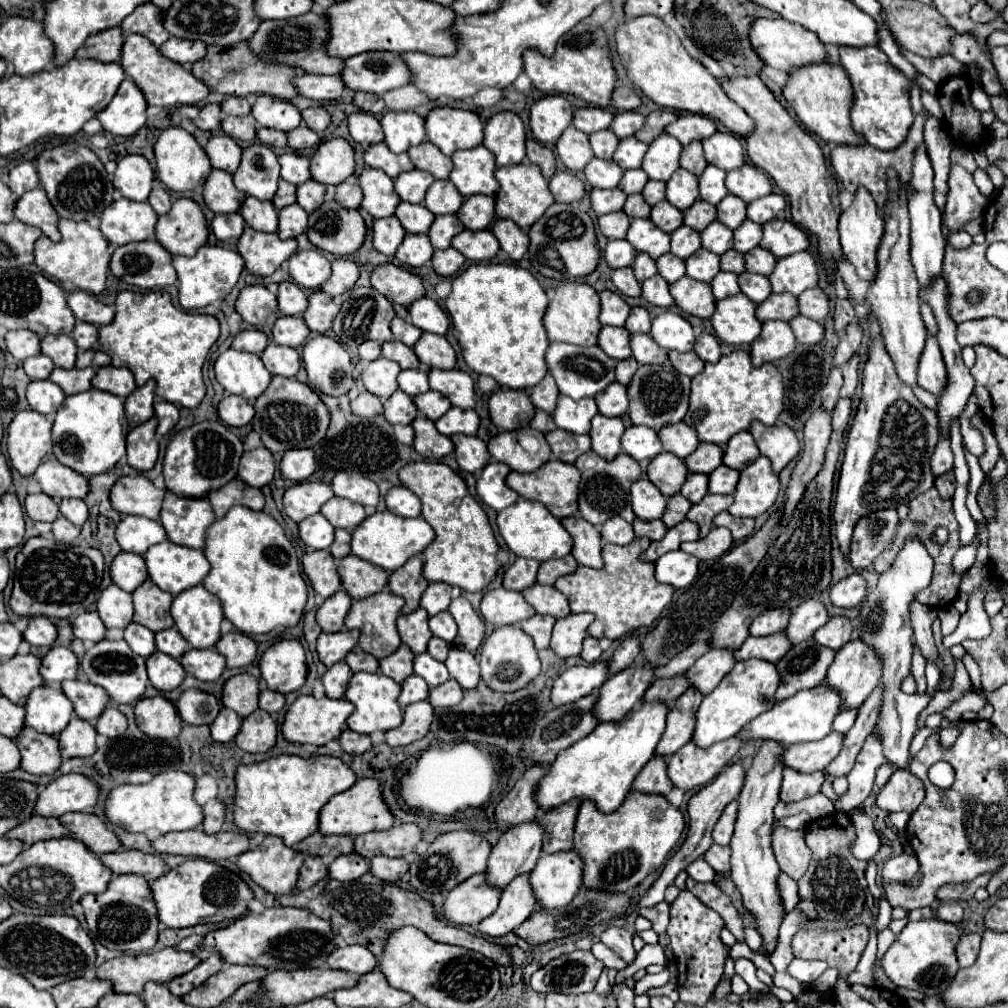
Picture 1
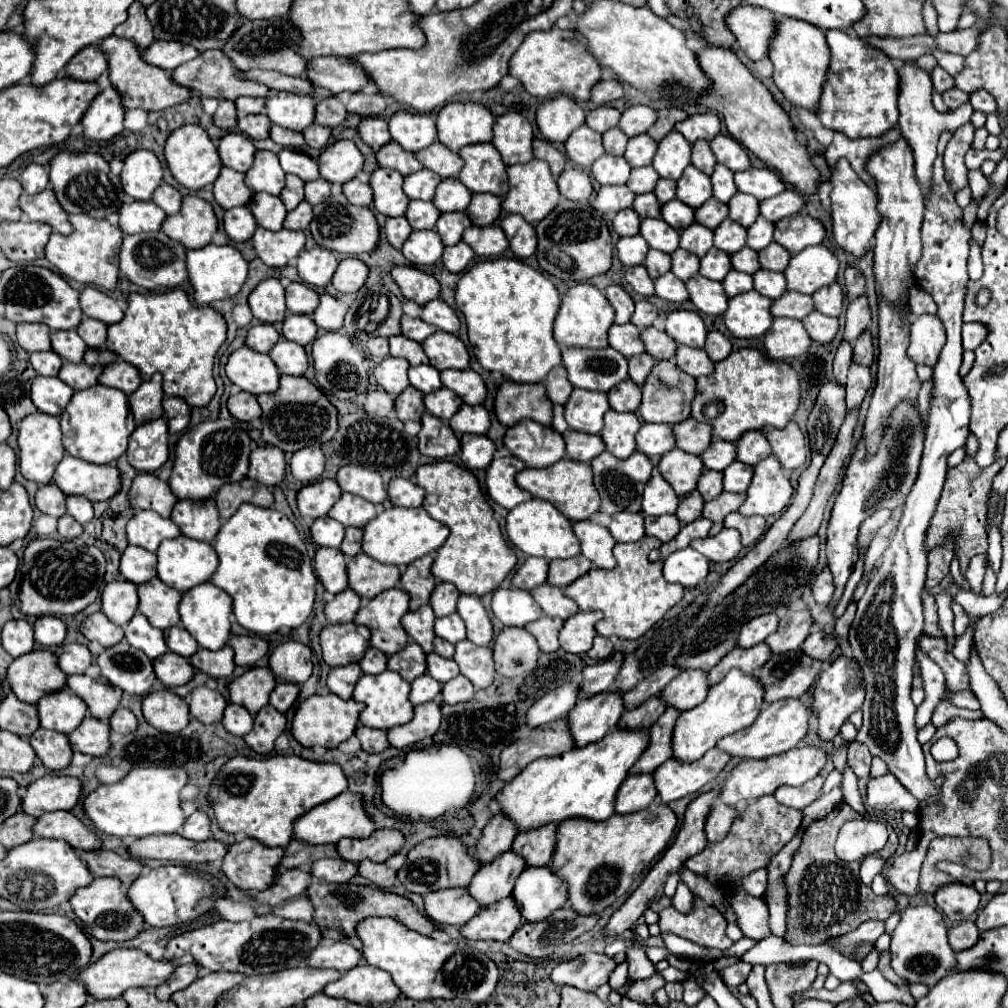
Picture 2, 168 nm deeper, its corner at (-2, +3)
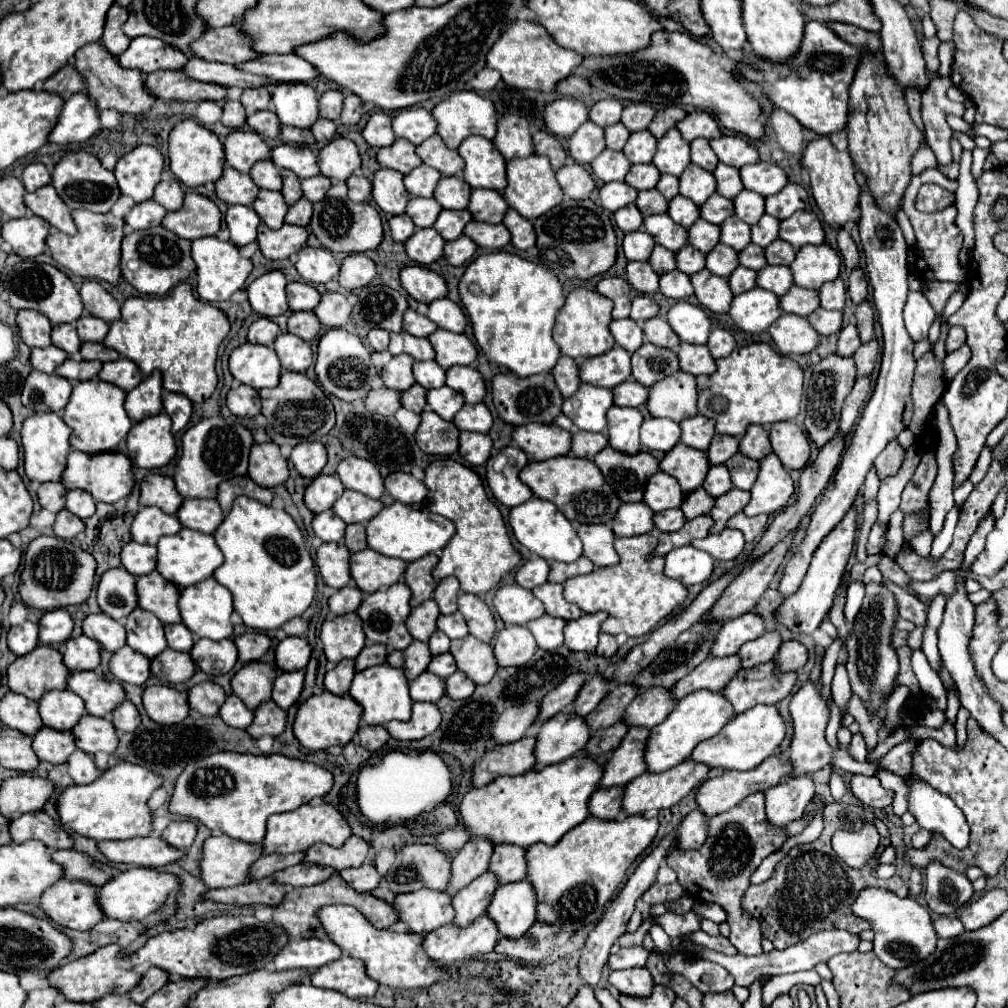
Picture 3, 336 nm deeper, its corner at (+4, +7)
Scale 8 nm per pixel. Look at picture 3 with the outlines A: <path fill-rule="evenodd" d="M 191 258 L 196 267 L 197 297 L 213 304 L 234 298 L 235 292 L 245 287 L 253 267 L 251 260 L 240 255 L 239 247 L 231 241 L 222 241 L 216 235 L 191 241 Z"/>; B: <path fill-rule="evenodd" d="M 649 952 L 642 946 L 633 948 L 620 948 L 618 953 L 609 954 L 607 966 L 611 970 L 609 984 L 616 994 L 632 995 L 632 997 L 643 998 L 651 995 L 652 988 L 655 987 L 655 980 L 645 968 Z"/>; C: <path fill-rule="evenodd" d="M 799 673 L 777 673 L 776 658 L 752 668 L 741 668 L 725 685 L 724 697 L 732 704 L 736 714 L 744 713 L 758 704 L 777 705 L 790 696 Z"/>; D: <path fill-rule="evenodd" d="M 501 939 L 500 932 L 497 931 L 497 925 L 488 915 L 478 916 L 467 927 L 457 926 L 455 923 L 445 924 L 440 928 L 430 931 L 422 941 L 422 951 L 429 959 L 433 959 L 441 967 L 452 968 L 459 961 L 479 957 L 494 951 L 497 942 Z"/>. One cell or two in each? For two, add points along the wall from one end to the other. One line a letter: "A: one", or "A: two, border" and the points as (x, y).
A: one
B: two, border (644, 967), (619, 968), (611, 971)
C: one
D: one

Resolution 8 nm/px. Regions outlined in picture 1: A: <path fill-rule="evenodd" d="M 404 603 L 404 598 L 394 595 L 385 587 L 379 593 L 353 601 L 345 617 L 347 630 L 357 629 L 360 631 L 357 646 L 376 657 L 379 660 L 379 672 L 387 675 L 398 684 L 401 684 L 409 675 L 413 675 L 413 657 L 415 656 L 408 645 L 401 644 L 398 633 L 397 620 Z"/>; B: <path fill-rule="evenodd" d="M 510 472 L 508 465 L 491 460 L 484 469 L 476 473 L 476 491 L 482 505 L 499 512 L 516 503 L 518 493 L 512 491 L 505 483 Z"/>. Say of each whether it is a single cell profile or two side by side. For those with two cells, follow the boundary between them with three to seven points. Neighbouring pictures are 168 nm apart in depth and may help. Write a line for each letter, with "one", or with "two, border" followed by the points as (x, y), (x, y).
A: two, border (400, 643), (391, 653), (379, 660)
B: one

